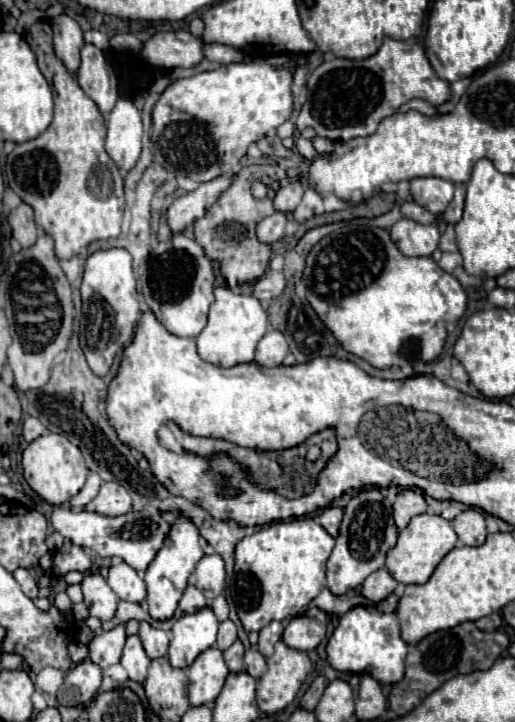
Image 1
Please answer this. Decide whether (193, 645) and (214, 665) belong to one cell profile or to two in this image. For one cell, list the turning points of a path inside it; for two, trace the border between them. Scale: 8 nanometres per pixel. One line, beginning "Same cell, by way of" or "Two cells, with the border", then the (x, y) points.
Two cells, with the border (185, 669), (188, 666), (190, 666), (190, 664), (192, 664), (192, 662), (194, 662), (194, 660), (204, 650), (214, 647)

